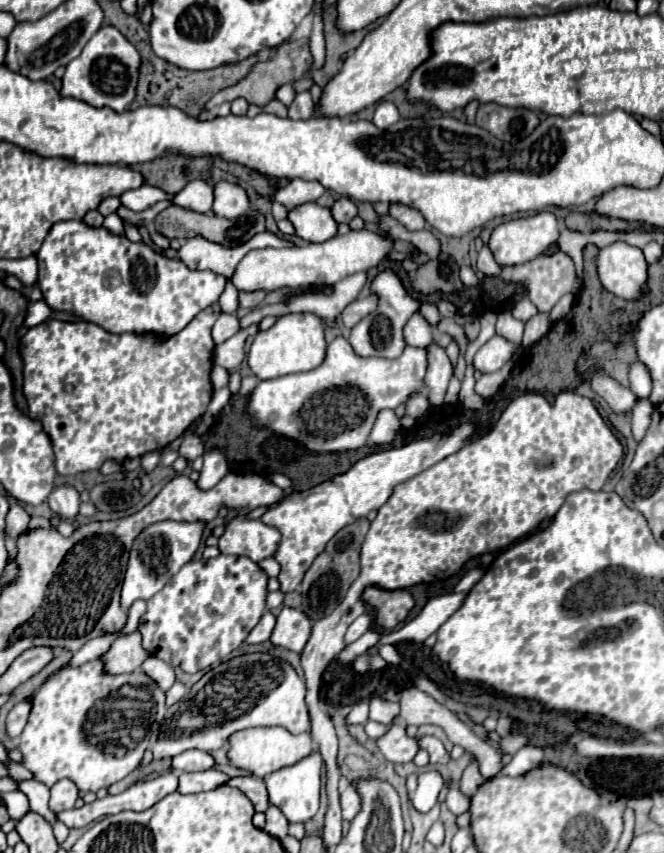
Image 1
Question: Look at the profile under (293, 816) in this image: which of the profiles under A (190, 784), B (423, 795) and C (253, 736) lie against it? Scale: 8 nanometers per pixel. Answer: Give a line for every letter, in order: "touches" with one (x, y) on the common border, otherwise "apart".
A: apart
B: apart
C: touches (289, 766)

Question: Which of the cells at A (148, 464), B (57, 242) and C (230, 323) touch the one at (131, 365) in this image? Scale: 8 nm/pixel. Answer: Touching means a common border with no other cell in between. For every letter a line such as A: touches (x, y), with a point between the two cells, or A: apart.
A: touches (150, 452)
B: touches (147, 332)
C: touches (212, 328)

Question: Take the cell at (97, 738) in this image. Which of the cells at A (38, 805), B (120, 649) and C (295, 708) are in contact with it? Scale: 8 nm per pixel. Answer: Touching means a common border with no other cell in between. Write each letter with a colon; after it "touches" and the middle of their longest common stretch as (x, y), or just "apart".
A: touches (41, 782)
B: touches (115, 674)
C: touches (156, 728)

